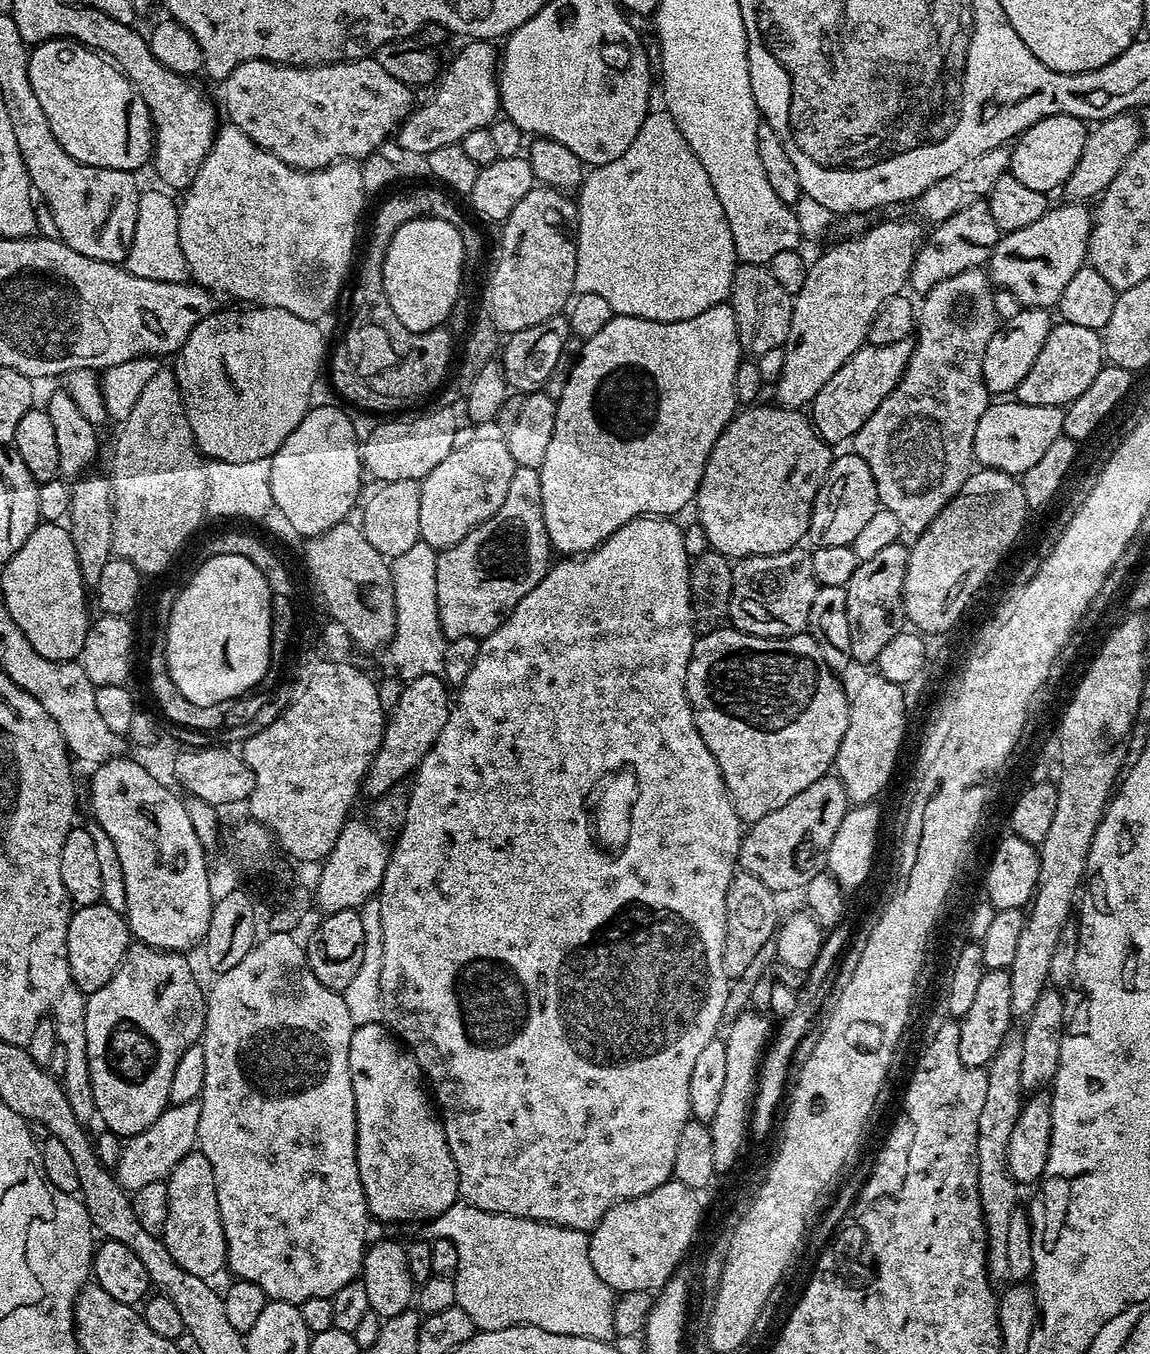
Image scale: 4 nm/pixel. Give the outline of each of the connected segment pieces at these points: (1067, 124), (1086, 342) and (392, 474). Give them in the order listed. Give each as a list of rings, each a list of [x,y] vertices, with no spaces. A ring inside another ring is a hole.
[[[1047,116],[1034,126],[1020,133],[1011,145],[1012,167],[1010,174],[1022,182],[1022,186],[1030,186],[1030,190],[1038,190],[1045,194],[1063,189],[1070,178],[1074,166],[1078,166],[1078,158],[1082,158],[1082,146],[1086,146],[1089,125],[1073,116]]]
[[[1057,323],[1050,330],[1046,346],[1042,346],[1034,366],[1030,366],[1030,374],[1026,374],[1017,386],[1015,399],[1030,406],[1067,406],[1082,394],[1082,390],[1086,390],[1086,386],[1090,386],[1090,382],[1094,382],[1094,378],[1098,378],[1105,363],[1102,336],[1097,329]]]
[[[436,408],[433,412],[424,412],[421,416],[412,416],[409,420],[388,420],[380,422],[377,428],[368,438],[362,442],[360,459],[365,473],[373,476],[376,482],[390,483],[399,479],[423,480],[446,454],[450,454],[453,448],[454,432],[458,427],[456,412],[452,408]]]

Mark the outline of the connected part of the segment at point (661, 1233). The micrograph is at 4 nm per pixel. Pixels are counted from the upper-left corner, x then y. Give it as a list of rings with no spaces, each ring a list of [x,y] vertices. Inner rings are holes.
[[[675,1178],[667,1180],[662,1186],[650,1190],[650,1194],[642,1194],[638,1198],[630,1198],[610,1206],[606,1214],[591,1229],[588,1238],[588,1253],[590,1266],[598,1273],[598,1278],[619,1294],[630,1290],[646,1290],[655,1293],[670,1279],[677,1269],[684,1264],[684,1255],[700,1228],[700,1200],[697,1189],[682,1186]]]

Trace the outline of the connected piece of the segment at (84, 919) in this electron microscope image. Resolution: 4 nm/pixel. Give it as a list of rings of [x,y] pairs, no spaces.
[[[104,903],[91,904],[73,911],[66,930],[66,954],[76,989],[85,994],[102,990],[122,966],[122,958],[130,947],[130,933],[124,912],[110,910]]]

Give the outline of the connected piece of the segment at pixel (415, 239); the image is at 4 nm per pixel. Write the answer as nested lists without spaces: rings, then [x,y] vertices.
[[[423,215],[394,230],[382,266],[382,280],[390,310],[394,310],[398,322],[402,322],[406,330],[430,332],[439,329],[459,298],[460,280],[464,279],[463,239],[449,222]]]

